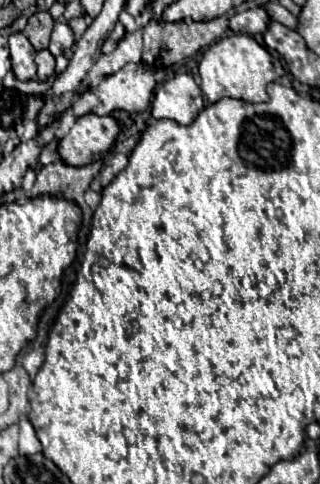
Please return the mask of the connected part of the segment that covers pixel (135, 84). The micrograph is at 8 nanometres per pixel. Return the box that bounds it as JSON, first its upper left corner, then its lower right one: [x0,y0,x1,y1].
[73,64,155,116]

